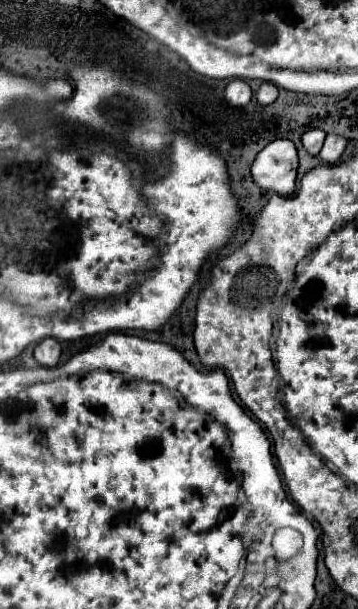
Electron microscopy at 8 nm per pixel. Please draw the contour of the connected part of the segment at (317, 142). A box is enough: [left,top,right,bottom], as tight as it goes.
[303,129,325,155]

